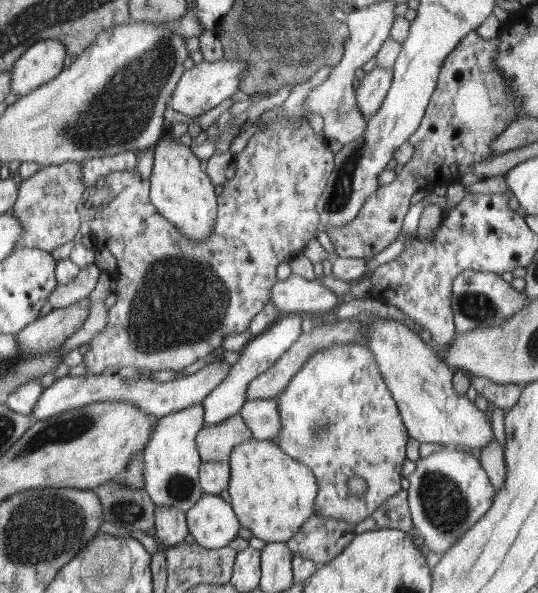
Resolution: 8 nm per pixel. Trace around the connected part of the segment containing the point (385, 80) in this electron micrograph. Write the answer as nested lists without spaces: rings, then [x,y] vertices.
[[[376,66],[365,74],[359,87],[355,87],[357,106],[366,119],[371,118],[379,110],[383,98],[387,96],[388,90],[391,88],[393,73],[393,69]]]

